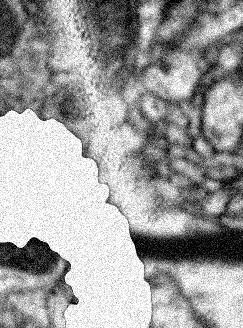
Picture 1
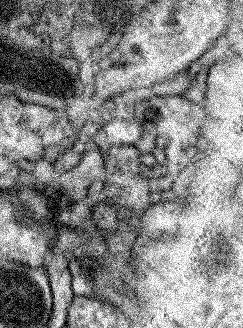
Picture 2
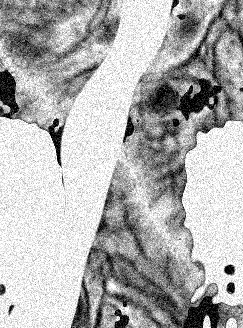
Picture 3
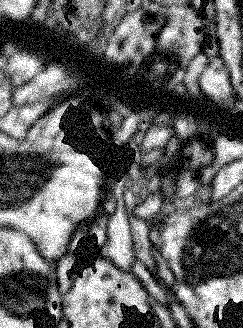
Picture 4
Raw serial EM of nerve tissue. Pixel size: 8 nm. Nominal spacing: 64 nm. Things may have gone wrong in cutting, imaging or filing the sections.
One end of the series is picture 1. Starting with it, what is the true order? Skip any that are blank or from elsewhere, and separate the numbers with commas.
1, 2, 3, 4

